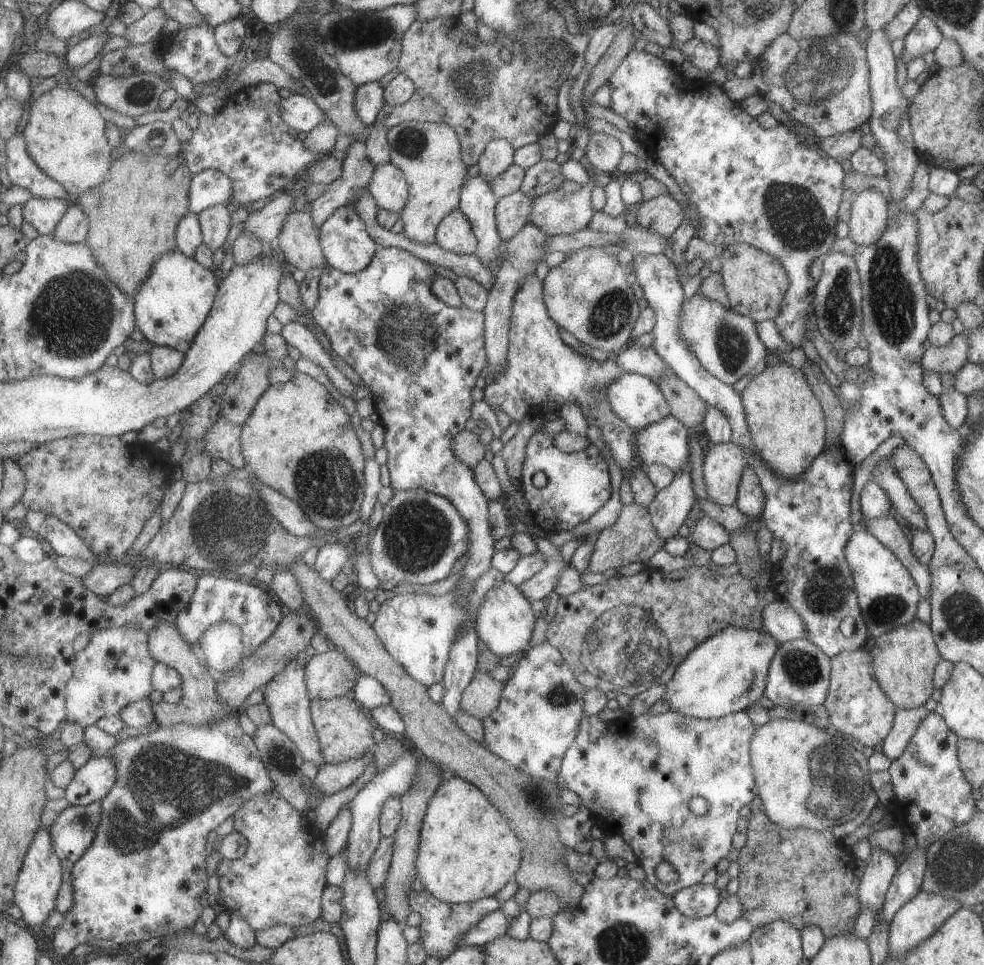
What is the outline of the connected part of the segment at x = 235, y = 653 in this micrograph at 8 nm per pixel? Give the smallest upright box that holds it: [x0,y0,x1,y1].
[196,622,243,672]

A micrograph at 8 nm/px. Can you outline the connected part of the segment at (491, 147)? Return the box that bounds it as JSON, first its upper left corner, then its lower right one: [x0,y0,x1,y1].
[477,138,514,184]

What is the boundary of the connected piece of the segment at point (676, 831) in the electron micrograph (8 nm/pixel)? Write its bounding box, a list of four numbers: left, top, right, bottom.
[555,711,756,897]

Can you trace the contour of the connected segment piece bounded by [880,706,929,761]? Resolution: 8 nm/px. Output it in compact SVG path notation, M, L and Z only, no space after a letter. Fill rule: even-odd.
M919 706L913 710L901 710L896 708L891 730L885 739L880 743L882 754L885 754L890 761L899 758L903 750L907 747L907 742L911 741L911 736L915 734L919 722L927 716L929 712L925 706Z

